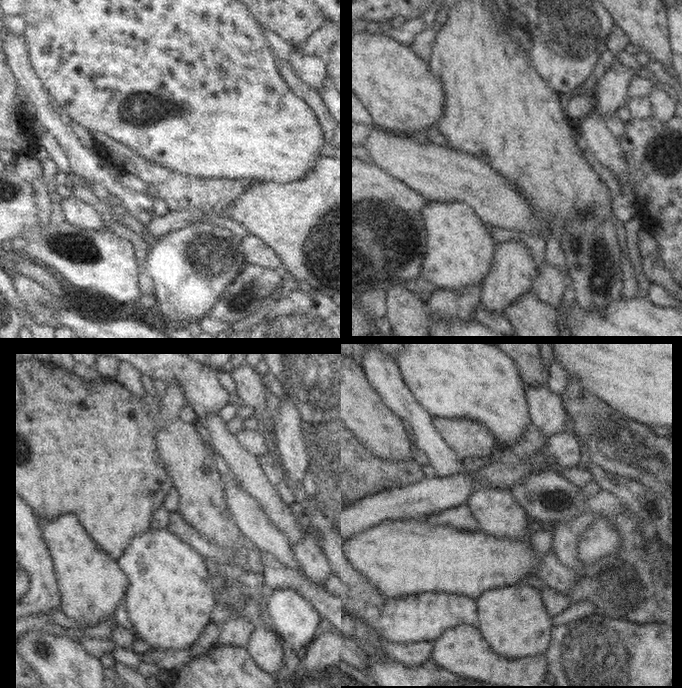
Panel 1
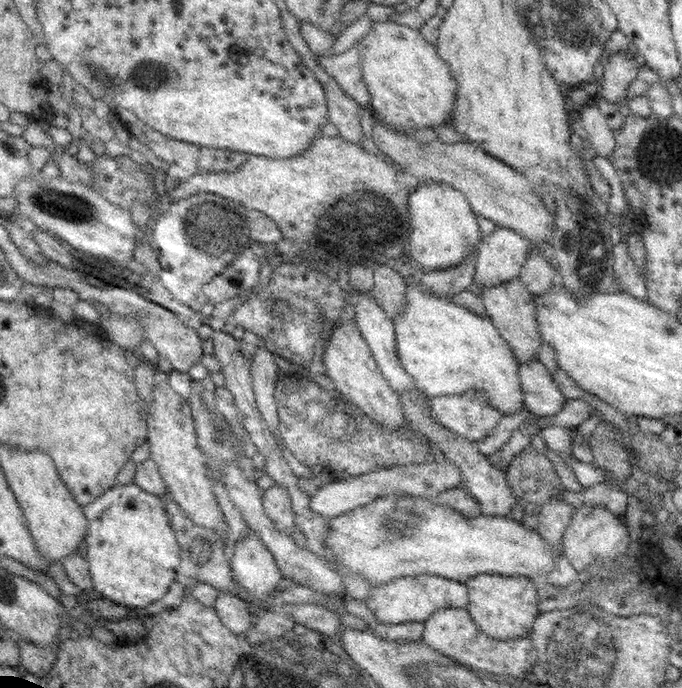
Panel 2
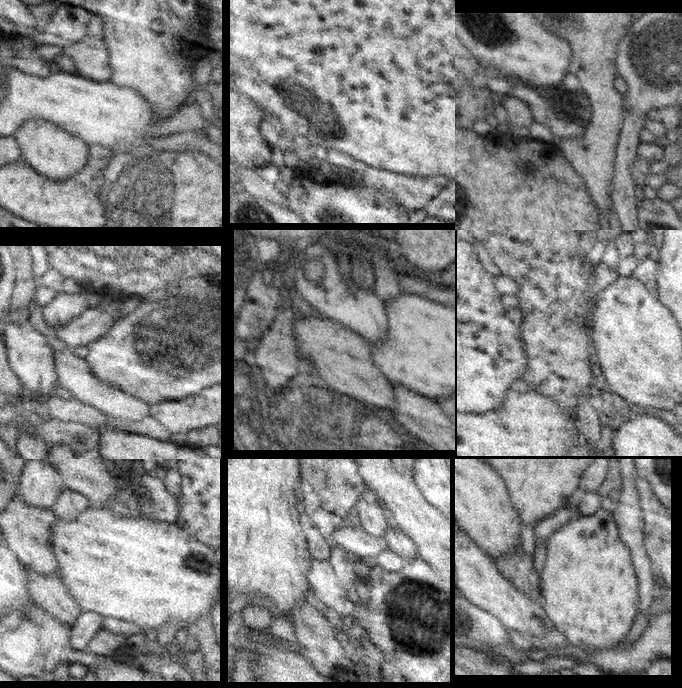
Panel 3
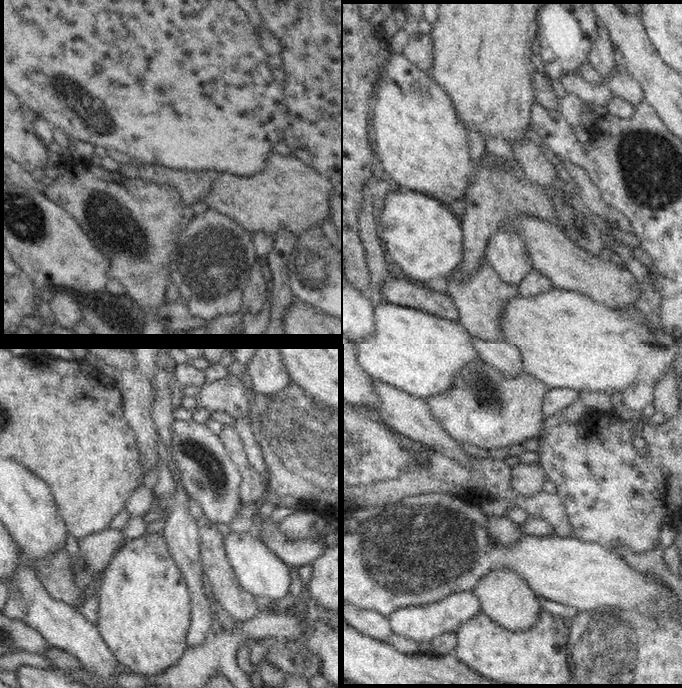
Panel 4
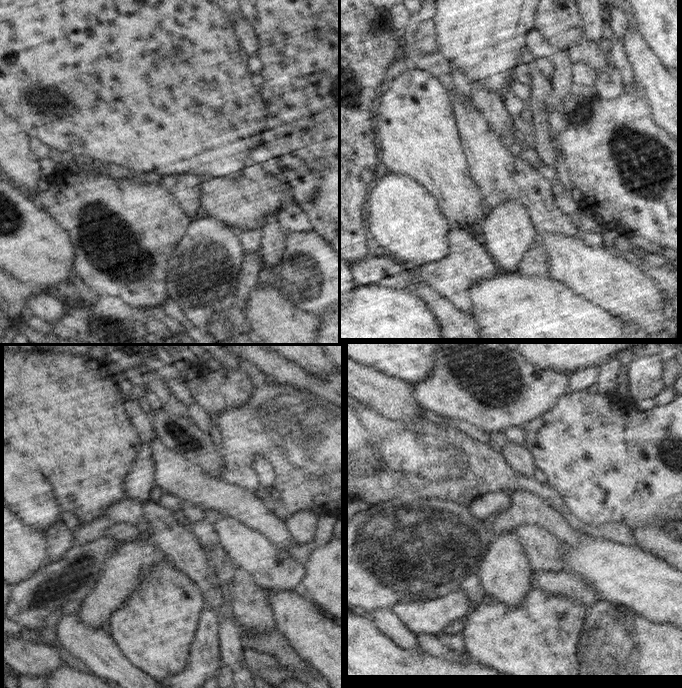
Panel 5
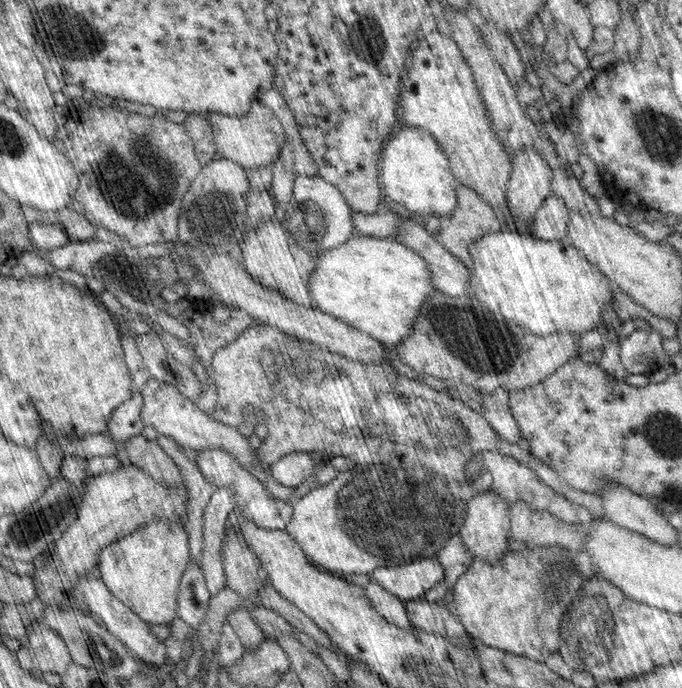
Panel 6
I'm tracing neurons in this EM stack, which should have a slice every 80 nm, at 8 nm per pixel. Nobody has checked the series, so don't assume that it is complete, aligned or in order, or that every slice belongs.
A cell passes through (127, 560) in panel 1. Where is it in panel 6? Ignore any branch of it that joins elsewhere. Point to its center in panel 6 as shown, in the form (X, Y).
(143, 570)

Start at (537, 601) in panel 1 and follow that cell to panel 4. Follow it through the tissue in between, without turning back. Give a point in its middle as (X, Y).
(506, 598)

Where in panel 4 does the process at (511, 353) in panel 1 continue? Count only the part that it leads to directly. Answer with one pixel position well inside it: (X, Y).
(480, 302)

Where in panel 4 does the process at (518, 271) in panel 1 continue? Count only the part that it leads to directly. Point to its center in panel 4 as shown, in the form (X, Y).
(507, 251)

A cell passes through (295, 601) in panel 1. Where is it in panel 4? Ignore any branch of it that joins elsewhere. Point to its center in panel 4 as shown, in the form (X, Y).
(258, 571)

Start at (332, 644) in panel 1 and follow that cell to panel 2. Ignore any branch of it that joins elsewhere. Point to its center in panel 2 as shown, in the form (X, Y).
(278, 623)

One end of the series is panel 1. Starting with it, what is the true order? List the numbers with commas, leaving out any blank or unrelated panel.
1, 2, 3, 4, 5, 6

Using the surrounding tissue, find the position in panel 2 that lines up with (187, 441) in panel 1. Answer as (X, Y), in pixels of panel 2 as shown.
(164, 394)

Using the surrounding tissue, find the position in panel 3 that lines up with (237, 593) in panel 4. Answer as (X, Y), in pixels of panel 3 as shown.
(7, 375)

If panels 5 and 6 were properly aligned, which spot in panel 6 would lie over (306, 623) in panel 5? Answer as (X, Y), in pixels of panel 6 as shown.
(291, 566)

